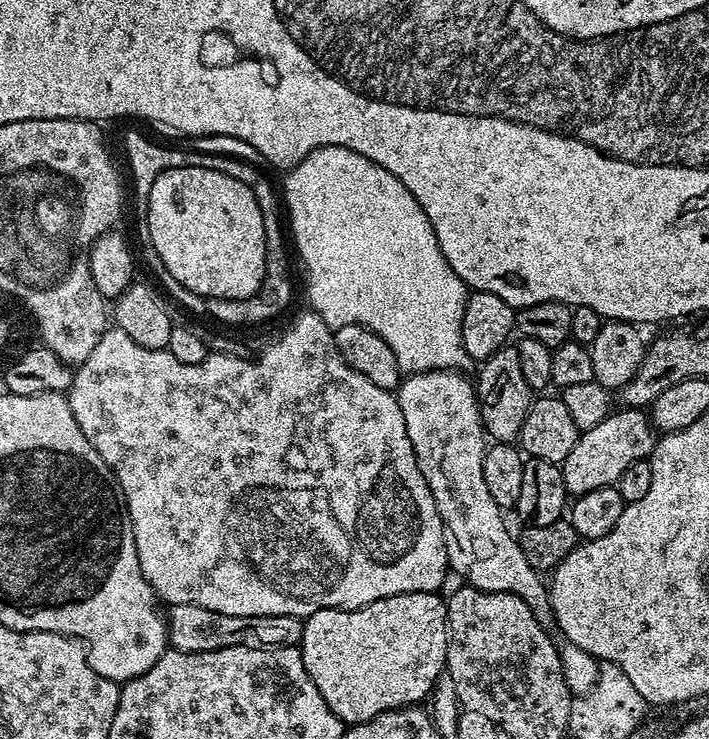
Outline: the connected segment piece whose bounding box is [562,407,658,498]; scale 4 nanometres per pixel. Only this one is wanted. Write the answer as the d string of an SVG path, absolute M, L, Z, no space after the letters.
M621 407L598 422L594 430L581 432L574 442L574 450L566 454L562 465L562 478L569 497L575 498L590 490L613 487L630 462L651 457L657 439L649 417L639 408Z

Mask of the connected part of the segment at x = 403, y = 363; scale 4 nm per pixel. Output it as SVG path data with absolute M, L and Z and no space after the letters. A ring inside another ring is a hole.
M321 146L318 150L306 154L306 158L302 158L302 162L287 169L285 176L288 177L284 180L282 200L286 205L287 219L288 216L292 219L290 236L291 239L292 236L296 239L300 260L304 263L305 270L308 271L307 307L320 316L322 322L326 322L326 326L330 329L335 330L342 326L357 324L374 330L374 334L378 334L378 338L382 338L382 342L394 352L394 358L401 373L447 372L464 370L464 367L469 367L470 361L462 346L462 314L466 310L470 289L467 284L462 282L462 278L458 278L458 274L454 274L454 270L450 270L450 262L446 262L446 258L438 246L438 238L434 238L434 230L430 226L422 206L418 206L414 194L410 194L410 190L406 190L406 186L402 186L402 182L398 182L398 178L394 178L394 174L390 174L390 170L382 170L382 166L370 162L370 158L366 158L354 150L346 150L342 146Z

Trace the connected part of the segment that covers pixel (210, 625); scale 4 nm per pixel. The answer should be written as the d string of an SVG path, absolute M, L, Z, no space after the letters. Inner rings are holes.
M174 604L167 609L168 638L178 652L217 652L230 646L248 645L250 648L295 648L300 643L304 620L299 616L235 616L202 610L202 606Z

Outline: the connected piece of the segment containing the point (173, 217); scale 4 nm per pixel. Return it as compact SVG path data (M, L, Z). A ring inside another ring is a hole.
M186 166L154 178L146 221L150 242L166 270L197 298L250 298L264 281L266 230L258 198L238 178L214 169Z

